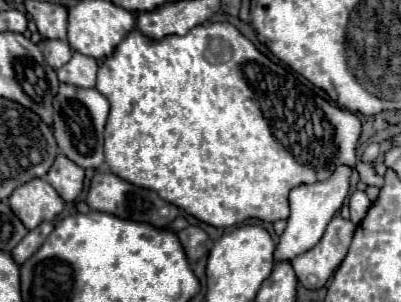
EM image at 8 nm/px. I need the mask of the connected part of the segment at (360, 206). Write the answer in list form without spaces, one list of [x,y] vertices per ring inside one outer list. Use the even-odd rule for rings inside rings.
[[[355,191],[351,197],[349,197],[349,209],[351,209],[351,221],[355,225],[361,223],[361,219],[367,215],[371,207],[371,201],[369,197],[365,195],[365,191]]]

